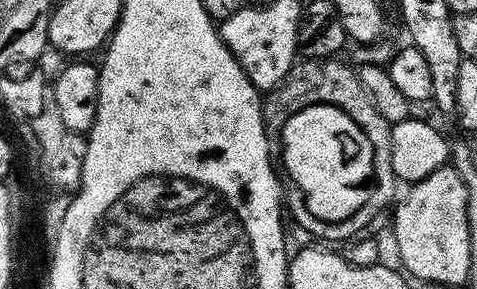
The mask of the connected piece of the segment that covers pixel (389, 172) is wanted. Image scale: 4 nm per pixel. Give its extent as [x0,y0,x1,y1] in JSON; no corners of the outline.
[262,58,398,242]

